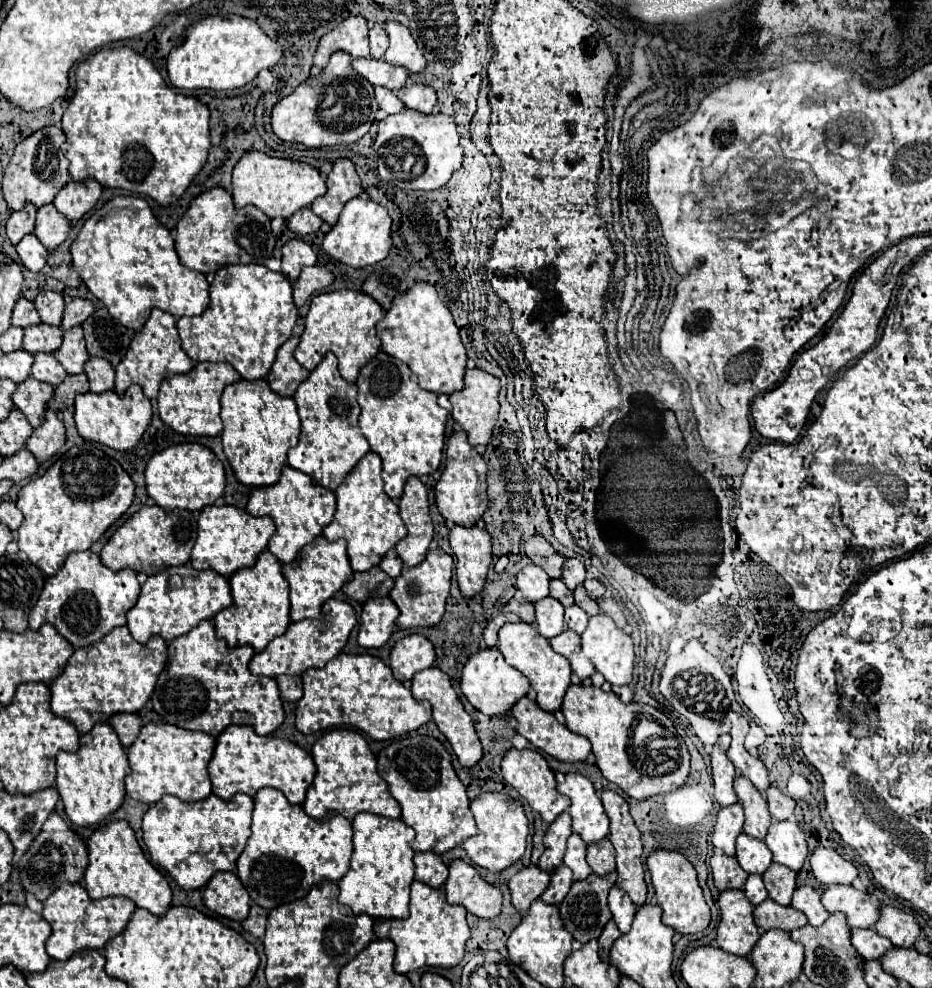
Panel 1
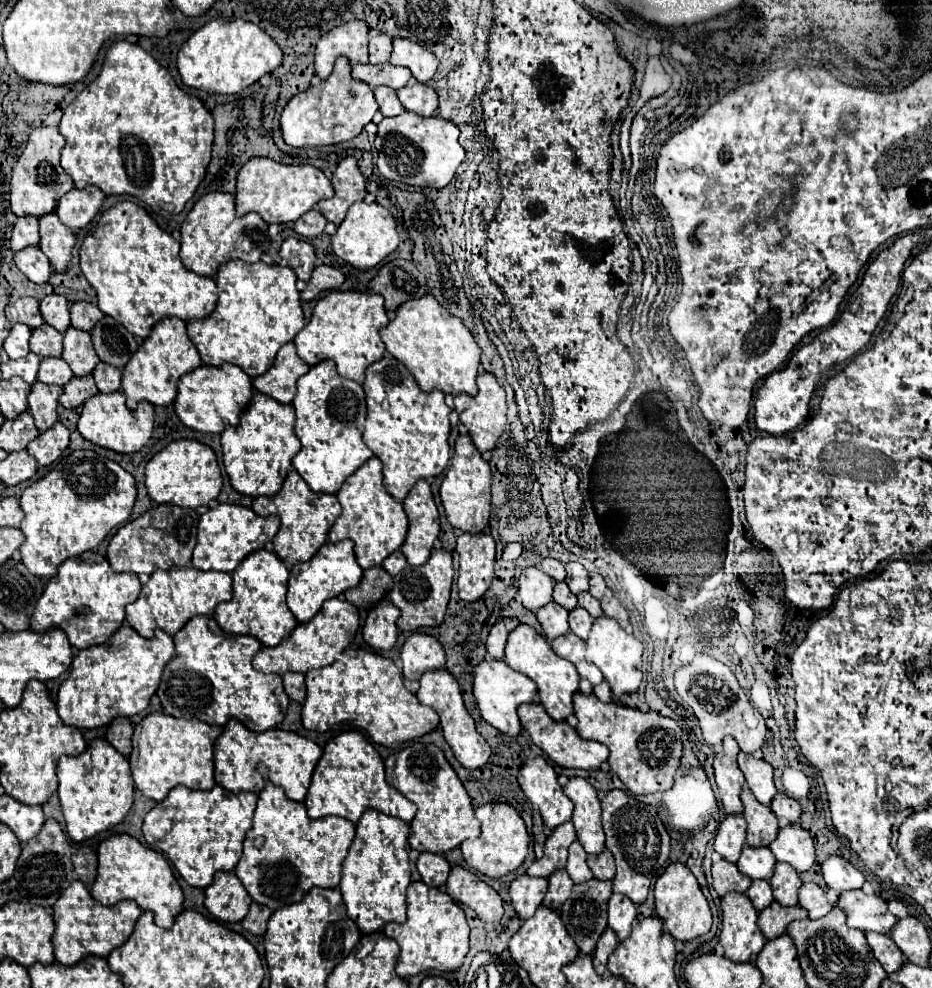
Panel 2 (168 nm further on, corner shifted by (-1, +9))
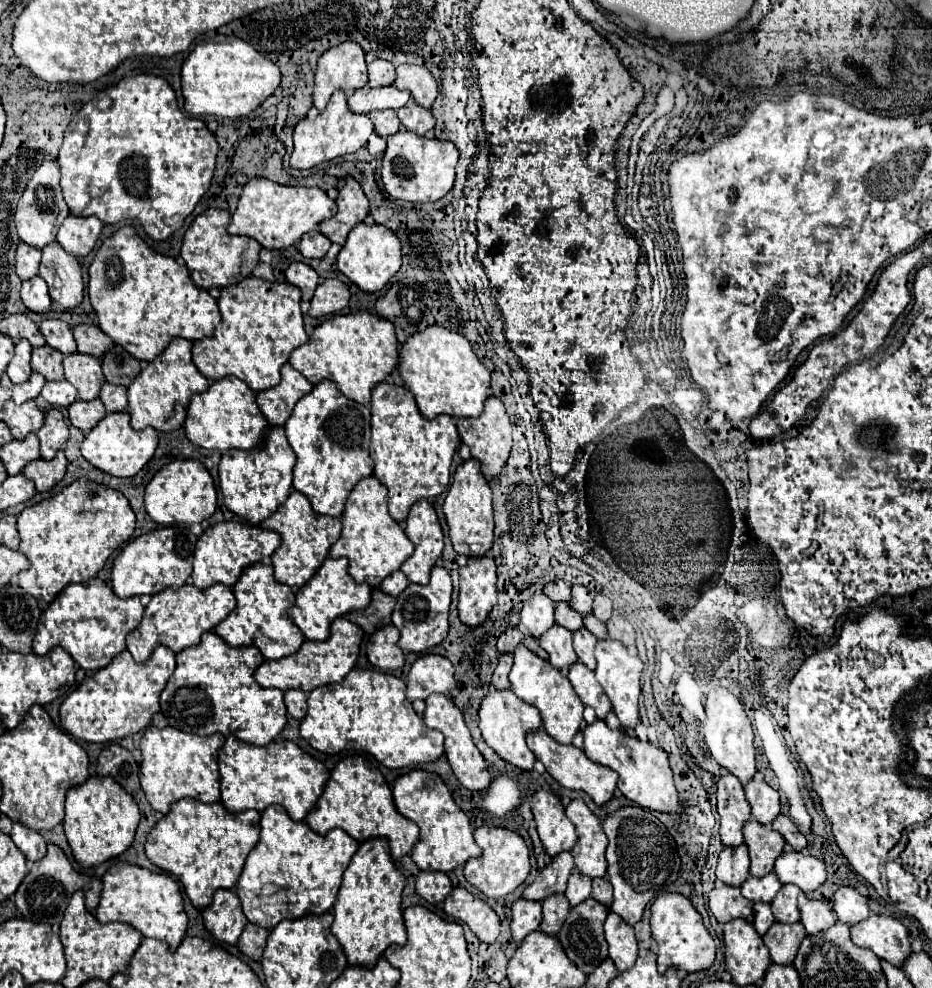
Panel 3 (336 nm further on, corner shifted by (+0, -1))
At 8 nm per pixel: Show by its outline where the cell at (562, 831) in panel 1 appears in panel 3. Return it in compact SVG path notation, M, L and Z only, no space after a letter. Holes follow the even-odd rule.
M565 851L559 857L553 857L553 861L539 871L537 879L525 887L523 891L523 899L535 899L535 901L543 901L545 897L553 895L553 893L563 893L565 885L567 885L567 877L573 871L573 855L571 851Z

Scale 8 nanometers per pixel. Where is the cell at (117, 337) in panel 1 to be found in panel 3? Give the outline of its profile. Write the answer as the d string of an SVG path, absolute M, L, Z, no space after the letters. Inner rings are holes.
M113 345L107 351L107 355L101 357L101 367L103 367L103 375L109 383L123 385L123 387L129 387L141 371L139 359L131 357L121 345Z

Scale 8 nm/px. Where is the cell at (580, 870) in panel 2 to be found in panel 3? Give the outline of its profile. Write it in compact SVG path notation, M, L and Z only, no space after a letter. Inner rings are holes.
M573 869L569 883L567 883L567 889L565 889L565 897L569 899L571 907L579 905L587 897L591 897L591 879L587 875L579 873L577 869Z

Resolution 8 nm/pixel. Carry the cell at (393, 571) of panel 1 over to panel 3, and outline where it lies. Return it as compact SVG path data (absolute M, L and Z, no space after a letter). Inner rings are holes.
M395 571L395 573L391 573L391 575L387 575L387 577L383 579L383 583L381 583L381 591L387 593L387 595L397 597L407 585L409 585L409 581L407 581L405 573L403 573L403 571Z

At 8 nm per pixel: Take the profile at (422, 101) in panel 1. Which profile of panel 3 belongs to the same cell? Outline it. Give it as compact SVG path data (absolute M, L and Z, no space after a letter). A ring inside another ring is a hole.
M411 101L411 105L403 105L397 115L401 119L401 125L417 135L427 135L435 127L435 117L431 115L431 111L415 105L415 101Z

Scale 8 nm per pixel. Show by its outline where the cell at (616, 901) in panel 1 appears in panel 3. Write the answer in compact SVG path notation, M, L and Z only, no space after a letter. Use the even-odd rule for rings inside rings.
M611 911L605 919L605 939L609 943L609 957L617 969L629 969L637 959L637 939L633 927Z

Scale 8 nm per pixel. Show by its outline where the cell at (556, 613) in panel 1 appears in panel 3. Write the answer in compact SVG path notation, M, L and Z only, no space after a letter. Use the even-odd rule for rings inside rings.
M555 623L551 629L547 629L547 633L543 633L543 637L539 637L539 643L549 653L549 663L559 671L565 671L577 661L571 645L571 631L563 629L563 625Z

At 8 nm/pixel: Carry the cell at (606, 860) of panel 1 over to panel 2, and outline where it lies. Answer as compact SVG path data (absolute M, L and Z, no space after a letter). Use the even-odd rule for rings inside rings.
M604 849L600 855L588 855L588 867L600 881L612 881L616 875L614 859L608 849Z

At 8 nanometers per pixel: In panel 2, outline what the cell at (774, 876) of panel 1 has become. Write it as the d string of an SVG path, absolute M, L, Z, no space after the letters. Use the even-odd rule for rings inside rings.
M776 863L776 873L770 879L770 885L772 885L774 901L786 907L798 905L798 889L802 881L798 873L792 871L792 867L788 867L788 863Z

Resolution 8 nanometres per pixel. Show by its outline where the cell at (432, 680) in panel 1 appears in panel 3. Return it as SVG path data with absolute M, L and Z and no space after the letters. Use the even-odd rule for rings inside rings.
M433 693L431 697L427 697L425 701L425 713L423 713L423 721L427 727L439 729L445 735L445 755L449 759L449 765L455 773L455 777L471 791L477 789L485 789L491 783L491 775L487 771L487 763L483 759L483 755L479 753L479 749L475 747L471 733L463 721L463 713L457 709L457 705L453 703L451 697L443 697L441 693Z

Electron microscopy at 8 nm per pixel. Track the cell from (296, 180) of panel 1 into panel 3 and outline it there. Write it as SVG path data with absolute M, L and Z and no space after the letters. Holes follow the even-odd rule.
M253 177L245 183L243 193L233 213L229 233L257 239L267 249L285 249L295 245L305 233L315 231L323 219L333 217L337 205L319 187L289 187L273 183L265 177Z

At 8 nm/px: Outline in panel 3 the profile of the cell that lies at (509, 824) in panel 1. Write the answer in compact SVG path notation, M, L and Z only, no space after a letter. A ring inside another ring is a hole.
M479 827L475 829L475 843L483 849L481 857L471 857L465 863L465 879L477 887L487 897L505 897L513 889L517 889L529 875L529 849L515 831L505 827Z

